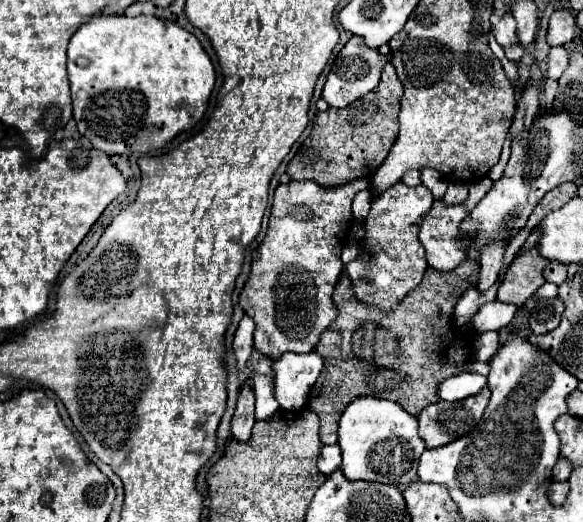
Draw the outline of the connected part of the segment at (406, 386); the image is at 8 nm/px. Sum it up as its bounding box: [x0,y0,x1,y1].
[308,259,478,445]

